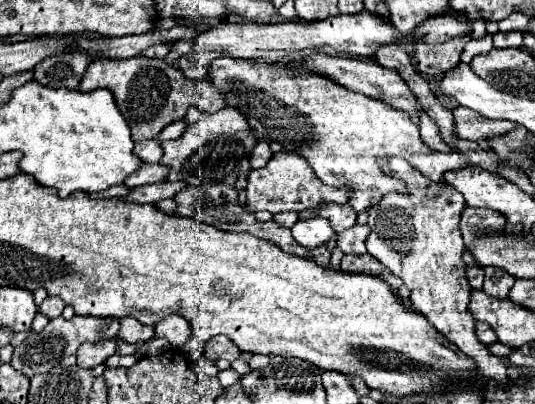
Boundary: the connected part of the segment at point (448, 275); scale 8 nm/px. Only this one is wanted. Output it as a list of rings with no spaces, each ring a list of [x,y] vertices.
[[[404,159],[384,161],[382,171],[392,177],[400,177],[408,187],[408,193],[390,193],[372,205],[368,211],[370,235],[366,239],[368,253],[384,263],[394,275],[404,279],[404,285],[412,291],[410,303],[414,311],[424,313],[424,317],[450,341],[460,347],[462,353],[474,359],[480,385],[488,379],[506,383],[510,371],[504,359],[494,357],[484,343],[478,341],[474,331],[474,319],[468,311],[470,285],[464,271],[464,241],[458,229],[464,205],[462,195],[448,183],[434,183],[416,167],[408,165]]]

